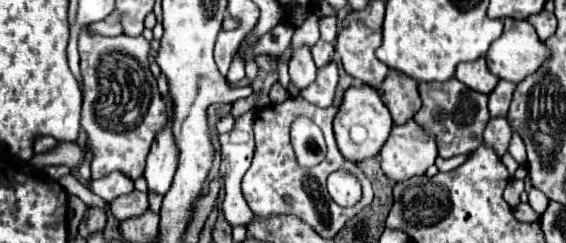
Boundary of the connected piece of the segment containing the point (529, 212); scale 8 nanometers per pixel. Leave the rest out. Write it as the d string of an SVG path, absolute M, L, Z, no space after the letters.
M519 204L513 212L515 212L515 218L521 222L535 222L537 220L537 214L529 204Z

